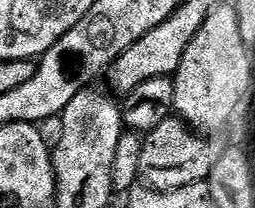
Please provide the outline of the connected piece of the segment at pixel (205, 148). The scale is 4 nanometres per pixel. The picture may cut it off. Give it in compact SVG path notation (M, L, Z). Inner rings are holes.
M170 117L161 122L157 128L145 135L141 149L139 178L154 191L172 191L185 185L202 183L210 180L215 162L220 152L210 143L210 138L196 133L178 117Z

